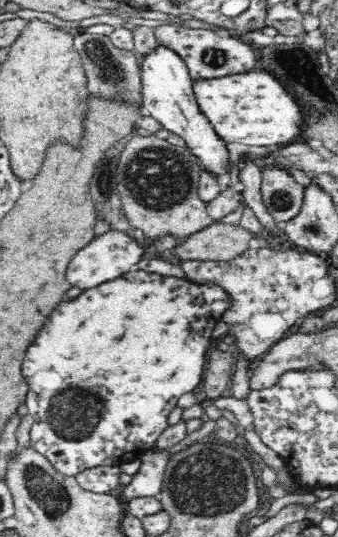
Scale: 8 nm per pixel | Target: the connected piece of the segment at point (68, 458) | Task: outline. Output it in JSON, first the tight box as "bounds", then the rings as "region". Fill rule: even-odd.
{"bounds":[21,269,230,477],"region":[[[133,269],[130,273],[123,274],[119,276],[117,279],[112,279],[109,282],[105,282],[99,284],[97,286],[93,286],[89,289],[82,290],[82,292],[72,300],[63,301],[51,315],[49,315],[49,319],[45,321],[45,325],[43,325],[43,329],[39,331],[39,335],[31,341],[31,345],[27,347],[27,351],[25,351],[25,359],[23,359],[23,365],[21,365],[21,371],[23,371],[24,380],[28,383],[28,392],[26,395],[26,406],[28,407],[29,415],[33,416],[34,423],[30,429],[30,441],[31,447],[38,451],[43,457],[48,459],[48,462],[51,463],[51,466],[55,468],[57,472],[63,473],[67,476],[76,477],[79,473],[82,473],[86,470],[91,470],[92,468],[102,467],[102,466],[119,466],[122,463],[129,463],[129,461],[133,461],[135,459],[141,458],[146,452],[150,450],[154,450],[157,448],[157,439],[165,429],[169,427],[169,413],[173,411],[174,407],[178,405],[178,399],[184,393],[192,392],[201,381],[204,379],[204,370],[205,369],[205,359],[207,359],[209,352],[213,348],[211,343],[213,342],[212,333],[214,327],[217,325],[219,321],[222,319],[223,310],[230,304],[230,299],[228,299],[228,295],[224,293],[220,287],[216,285],[199,285],[198,283],[193,283],[189,279],[184,276],[163,276],[157,274],[146,273],[145,271],[140,271]]]}

